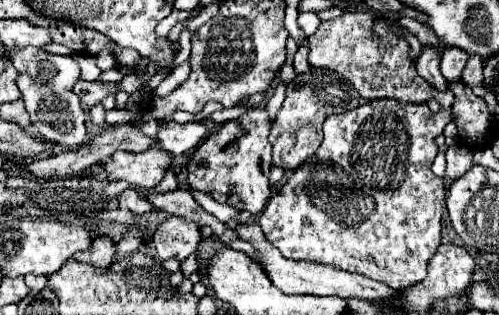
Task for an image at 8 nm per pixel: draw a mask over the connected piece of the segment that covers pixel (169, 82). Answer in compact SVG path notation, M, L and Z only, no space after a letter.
M189 60L176 66L172 73L166 77L155 89L155 94L160 97L168 95L188 78L190 72L191 67Z

